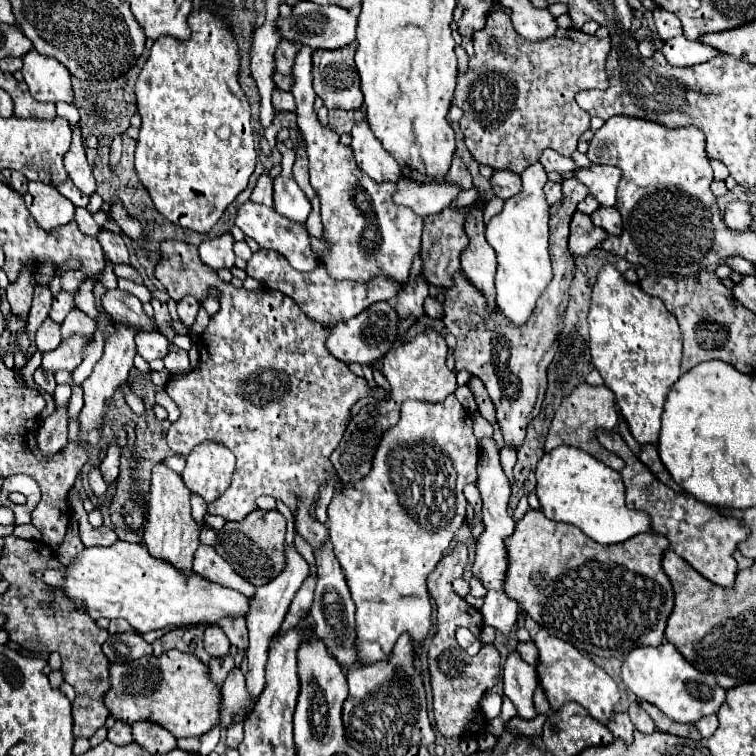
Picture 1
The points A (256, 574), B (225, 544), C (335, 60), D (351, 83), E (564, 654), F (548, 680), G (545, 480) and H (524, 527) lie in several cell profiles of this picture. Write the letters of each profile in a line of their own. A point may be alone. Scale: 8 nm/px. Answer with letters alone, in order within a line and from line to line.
A B
C D
E F
G
H

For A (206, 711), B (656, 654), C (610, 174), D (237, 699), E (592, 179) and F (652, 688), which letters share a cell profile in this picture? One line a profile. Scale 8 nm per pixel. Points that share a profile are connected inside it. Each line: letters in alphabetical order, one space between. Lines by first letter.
A
B F
C E
D

